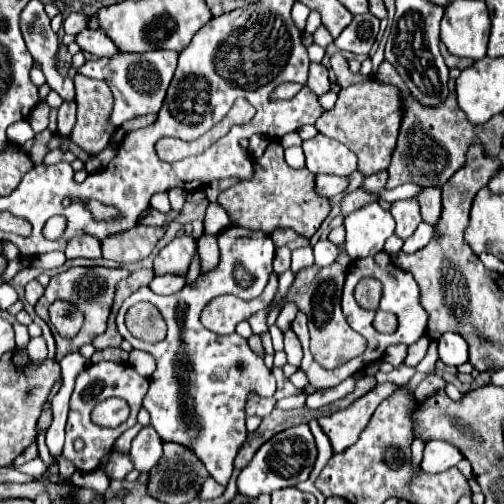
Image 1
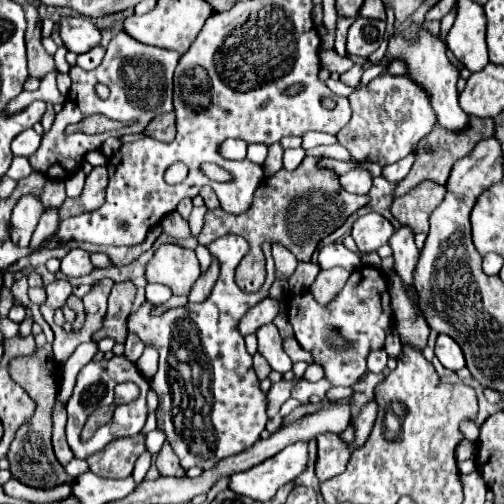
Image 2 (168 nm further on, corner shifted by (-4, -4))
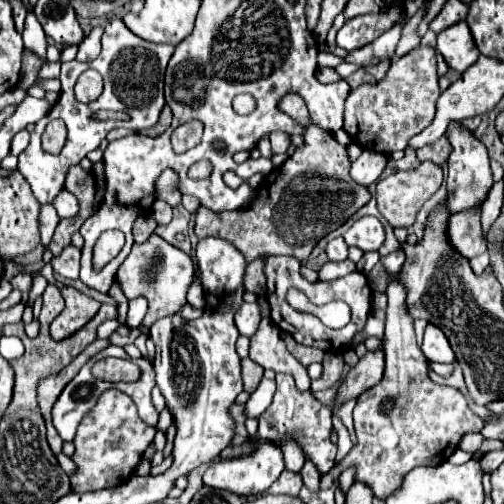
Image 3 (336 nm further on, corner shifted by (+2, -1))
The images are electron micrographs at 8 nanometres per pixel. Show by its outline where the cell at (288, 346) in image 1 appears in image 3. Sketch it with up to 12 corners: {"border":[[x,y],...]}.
{"border":[[276,375],[258,437],[294,433],[322,473],[334,467],[332,411]]}

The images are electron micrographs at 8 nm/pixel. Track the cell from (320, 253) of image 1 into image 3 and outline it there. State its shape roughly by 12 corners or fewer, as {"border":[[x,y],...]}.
{"border":[[342,237],[326,245],[328,261],[344,261],[348,257],[348,245]]}

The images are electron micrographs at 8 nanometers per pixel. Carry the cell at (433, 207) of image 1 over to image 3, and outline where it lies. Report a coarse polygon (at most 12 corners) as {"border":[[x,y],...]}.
{"border":[[434,163],[376,183],[378,211],[392,227],[414,225],[442,187]]}

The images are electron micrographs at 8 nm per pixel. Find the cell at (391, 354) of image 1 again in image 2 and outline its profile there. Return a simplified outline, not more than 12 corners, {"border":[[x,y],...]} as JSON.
{"border":[[394,326],[388,330],[384,350],[398,358],[402,344]]}

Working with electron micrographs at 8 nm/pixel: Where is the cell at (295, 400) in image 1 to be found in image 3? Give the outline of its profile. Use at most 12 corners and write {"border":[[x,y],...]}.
{"border":[[390,275],[384,374],[358,397],[354,467],[386,499],[482,429],[458,389],[428,377],[406,287]]}

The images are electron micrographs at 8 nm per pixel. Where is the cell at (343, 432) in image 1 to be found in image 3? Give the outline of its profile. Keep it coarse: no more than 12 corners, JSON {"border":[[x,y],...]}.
{"border":[[306,459],[302,473],[304,485],[316,491],[322,473],[310,459]]}

